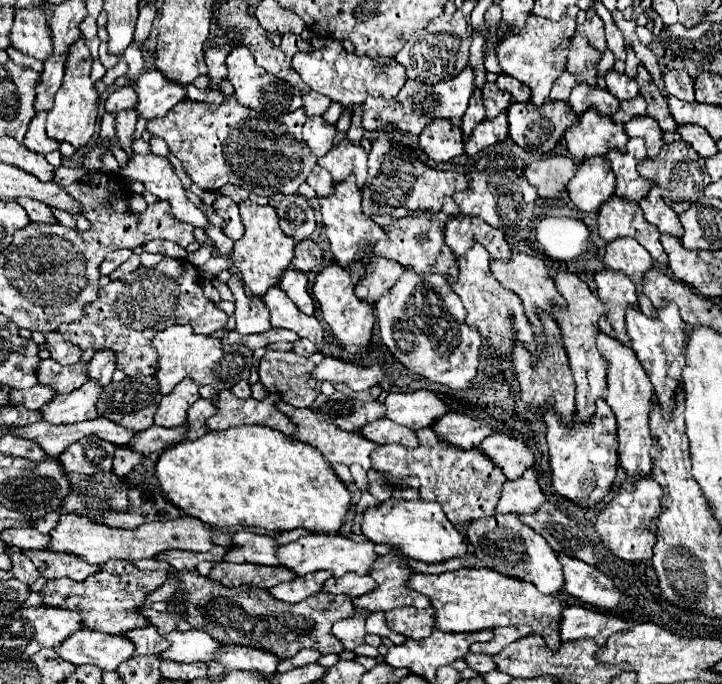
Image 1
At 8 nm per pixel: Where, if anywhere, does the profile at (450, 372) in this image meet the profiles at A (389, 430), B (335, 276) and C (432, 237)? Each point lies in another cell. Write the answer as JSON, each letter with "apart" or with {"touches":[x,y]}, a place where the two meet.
{"A":"apart","B":{"touches":[374,315]},"C":{"touches":[427,275]}}

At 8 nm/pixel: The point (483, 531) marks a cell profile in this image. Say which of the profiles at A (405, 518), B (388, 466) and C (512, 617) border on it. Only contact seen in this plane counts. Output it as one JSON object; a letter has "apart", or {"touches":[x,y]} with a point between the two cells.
{"A":{"touches":[466,539]},"B":{"touches":[479,519]},"C":{"touches":[518,579]}}

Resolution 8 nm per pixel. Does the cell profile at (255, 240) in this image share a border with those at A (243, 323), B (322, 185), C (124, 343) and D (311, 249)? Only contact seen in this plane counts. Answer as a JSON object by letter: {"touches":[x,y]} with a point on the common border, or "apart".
{"A":{"touches":[241,285]},"B":"apart","C":{"touches":[197,273]},"D":{"touches":[293,254]}}

